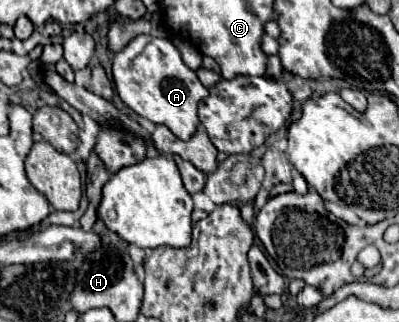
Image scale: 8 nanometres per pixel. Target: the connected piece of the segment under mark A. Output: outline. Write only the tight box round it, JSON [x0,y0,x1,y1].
[113,35,209,141]

